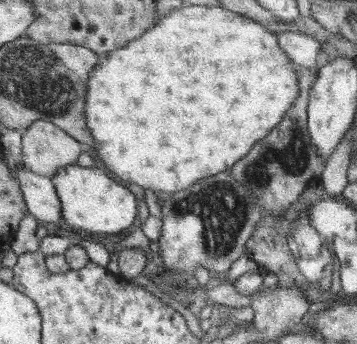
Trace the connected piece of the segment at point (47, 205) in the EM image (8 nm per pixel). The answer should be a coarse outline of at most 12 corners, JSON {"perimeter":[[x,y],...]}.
{"perimeter":[[25,167],[17,177],[38,222],[62,222],[53,180]]}

